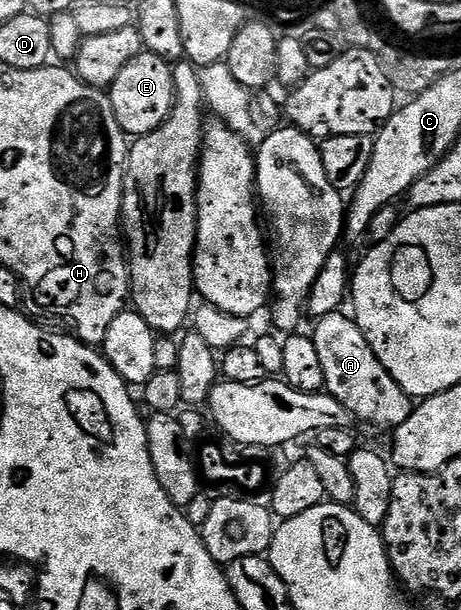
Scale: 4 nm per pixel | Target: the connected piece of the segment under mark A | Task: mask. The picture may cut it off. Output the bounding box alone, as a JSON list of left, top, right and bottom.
[313,311,413,431]

